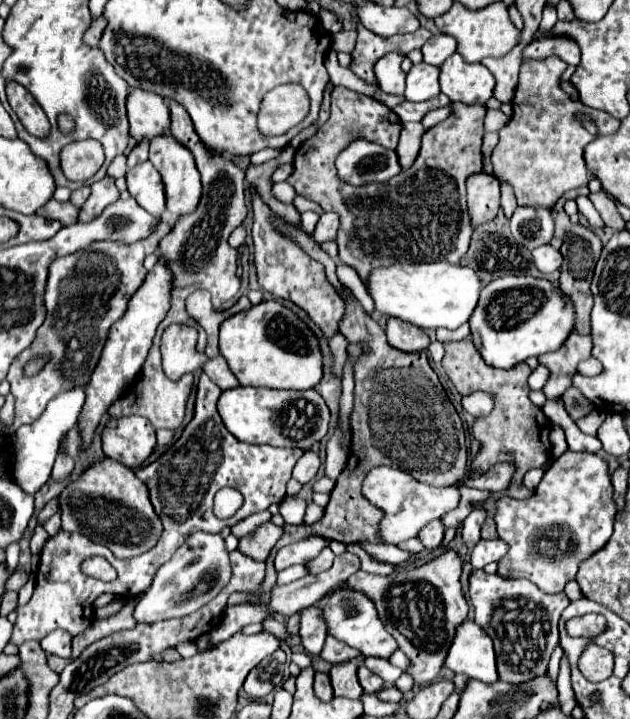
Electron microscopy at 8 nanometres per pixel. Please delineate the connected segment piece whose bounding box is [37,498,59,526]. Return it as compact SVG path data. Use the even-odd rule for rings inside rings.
M53 498L53 500L49 500L49 502L43 506L43 510L41 510L39 516L37 516L37 524L43 526L45 520L49 520L55 512L59 512L59 498Z

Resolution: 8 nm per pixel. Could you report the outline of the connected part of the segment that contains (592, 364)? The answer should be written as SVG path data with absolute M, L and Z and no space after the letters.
M589 358L589 360L583 360L579 364L579 374L583 376L597 376L601 372L601 364L595 360L595 358Z

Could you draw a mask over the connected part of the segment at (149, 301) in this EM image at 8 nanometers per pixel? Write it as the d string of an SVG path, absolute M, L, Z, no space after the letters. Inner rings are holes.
M159 260L155 270L151 270L145 278L145 284L135 292L135 296L129 302L129 310L127 314L117 322L117 326L111 328L107 344L103 348L103 354L99 358L97 368L91 374L91 382L85 388L85 404L77 422L79 434L81 434L81 448L87 450L93 442L93 434L103 418L103 414L109 410L109 406L113 402L117 402L117 398L121 398L123 390L135 380L135 376L141 372L143 362L149 354L155 330L159 326L159 322L165 318L167 310L169 310L169 294L171 294L171 276L169 270L165 268L165 264Z

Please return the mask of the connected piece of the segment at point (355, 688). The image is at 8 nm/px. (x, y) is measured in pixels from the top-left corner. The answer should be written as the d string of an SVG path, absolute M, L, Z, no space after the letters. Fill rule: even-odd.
M357 656L351 662L343 662L337 666L331 666L331 684L335 690L335 696L347 696L347 698L359 698L363 694L363 688L357 680L357 666L363 662L365 656Z

